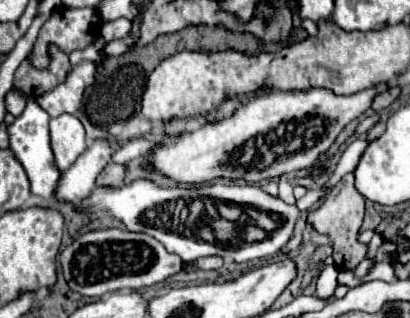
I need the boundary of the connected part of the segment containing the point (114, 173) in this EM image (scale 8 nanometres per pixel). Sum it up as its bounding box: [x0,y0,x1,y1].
[96,165,124,187]

